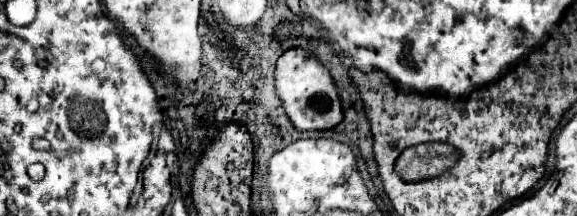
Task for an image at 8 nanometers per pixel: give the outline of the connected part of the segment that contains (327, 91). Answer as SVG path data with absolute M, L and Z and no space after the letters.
M303 48L287 50L275 68L275 92L277 98L283 102L285 114L289 116L291 124L299 130L329 130L343 120L341 100L337 96L335 84L331 80L329 70L313 56L313 52Z

